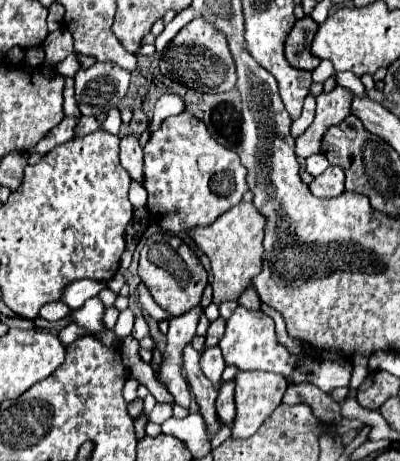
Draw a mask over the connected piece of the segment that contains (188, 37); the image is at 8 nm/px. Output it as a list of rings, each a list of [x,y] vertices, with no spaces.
[[[195,17],[171,39],[159,61],[159,71],[171,81],[195,89],[199,93],[231,91],[237,81],[233,57],[229,53],[225,35],[219,29],[215,29],[211,23],[207,23],[203,17]]]

